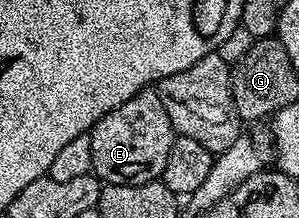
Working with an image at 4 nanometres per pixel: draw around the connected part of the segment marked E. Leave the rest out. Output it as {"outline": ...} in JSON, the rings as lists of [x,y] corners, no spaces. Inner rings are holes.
{"outline":[[[146,88],[131,96],[131,100],[119,104],[119,108],[107,112],[95,123],[88,136],[91,140],[92,173],[110,186],[136,186],[160,179],[175,131],[171,116],[167,116],[167,108],[163,108],[163,100],[156,89]]]}

